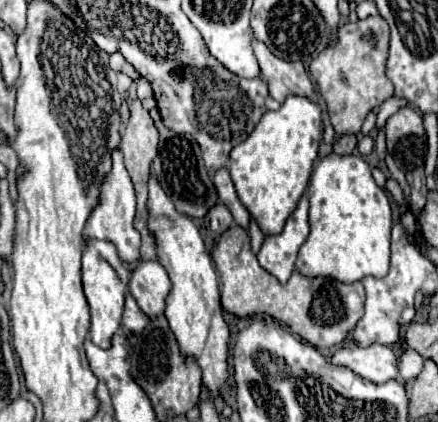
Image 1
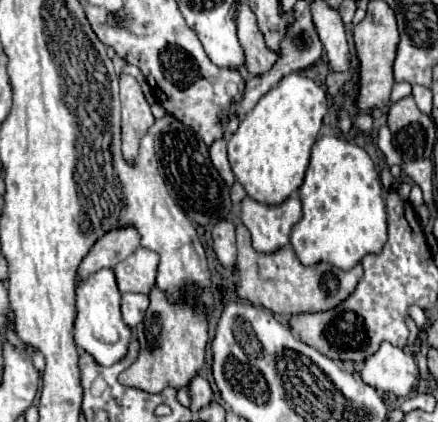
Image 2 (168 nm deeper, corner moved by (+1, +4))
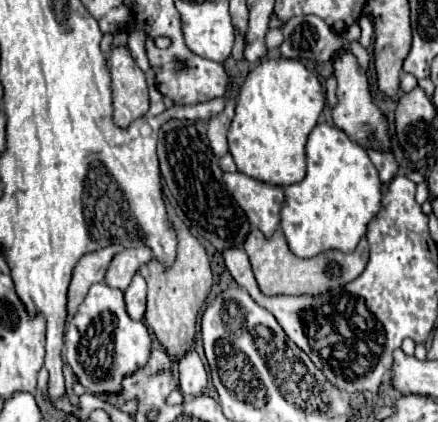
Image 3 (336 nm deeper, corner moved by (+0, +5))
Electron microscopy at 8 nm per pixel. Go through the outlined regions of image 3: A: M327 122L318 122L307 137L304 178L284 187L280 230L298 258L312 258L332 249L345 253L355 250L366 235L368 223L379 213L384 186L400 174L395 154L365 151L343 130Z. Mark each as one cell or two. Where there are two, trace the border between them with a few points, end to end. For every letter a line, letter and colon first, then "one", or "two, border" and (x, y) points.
A: two, border (368, 151), (368, 157), (374, 165), (378, 179), (383, 186)

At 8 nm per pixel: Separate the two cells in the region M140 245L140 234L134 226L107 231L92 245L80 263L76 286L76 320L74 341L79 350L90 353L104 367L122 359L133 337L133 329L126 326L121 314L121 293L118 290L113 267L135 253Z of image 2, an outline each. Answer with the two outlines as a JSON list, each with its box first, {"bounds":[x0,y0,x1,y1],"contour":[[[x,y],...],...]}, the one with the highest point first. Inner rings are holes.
[{"bounds":[77,226,140,280],"contour":[[[134,226],[107,231],[92,245],[86,257],[80,263],[77,280],[92,275],[100,269],[113,268],[130,255],[135,253],[140,245],[140,234]]]},{"bounds":[74,268,133,367],"contour":[[[113,268],[100,271],[80,279],[76,286],[76,320],[74,341],[79,350],[90,353],[104,367],[122,359],[133,337],[133,329],[126,326],[121,314],[121,293]]]}]

